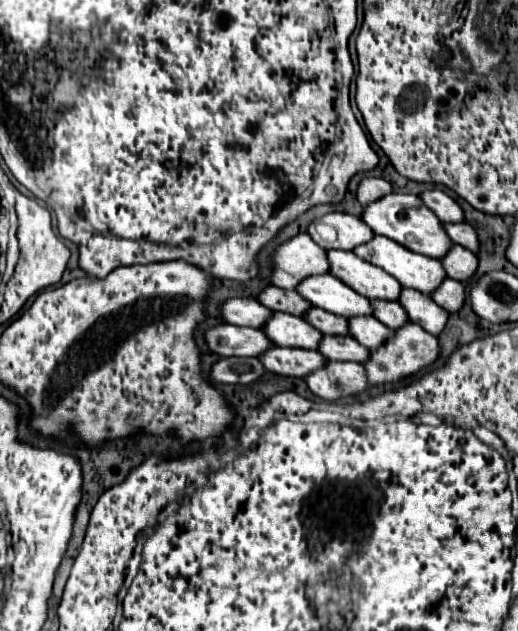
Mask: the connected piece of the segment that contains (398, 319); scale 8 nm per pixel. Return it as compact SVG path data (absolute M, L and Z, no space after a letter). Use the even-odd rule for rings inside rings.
M372 300L372 306L374 306L374 316L382 324L392 328L392 330L398 330L398 328L402 328L404 324L410 322L408 314L400 306L400 302L378 302L378 300Z

